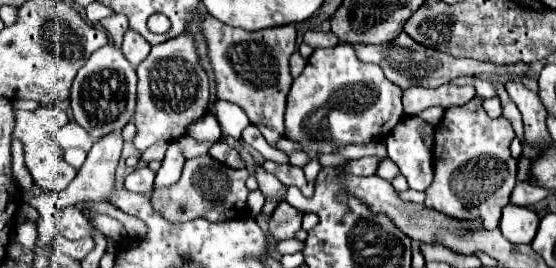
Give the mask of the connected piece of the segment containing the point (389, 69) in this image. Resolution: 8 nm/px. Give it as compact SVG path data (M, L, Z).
M401 32L401 36L397 36L397 40L393 40L389 44L377 44L377 46L357 44L355 48L357 48L357 54L365 62L379 64L383 68L387 80L401 86L401 90L407 90L409 86L439 88L441 84L447 84L457 76L481 76L481 74L493 76L493 74L523 74L523 72L527 72L527 64L513 64L513 66L499 68L495 64L479 62L479 60L471 60L471 58L453 58L453 56L437 52L433 48L423 48L421 44L413 42L405 32Z

